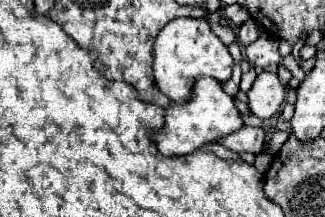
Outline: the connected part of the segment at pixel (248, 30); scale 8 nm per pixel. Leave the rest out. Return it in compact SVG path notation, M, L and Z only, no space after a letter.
M247 21L239 27L239 43L243 43L243 45L253 43L259 35L261 35L261 27L257 21Z

